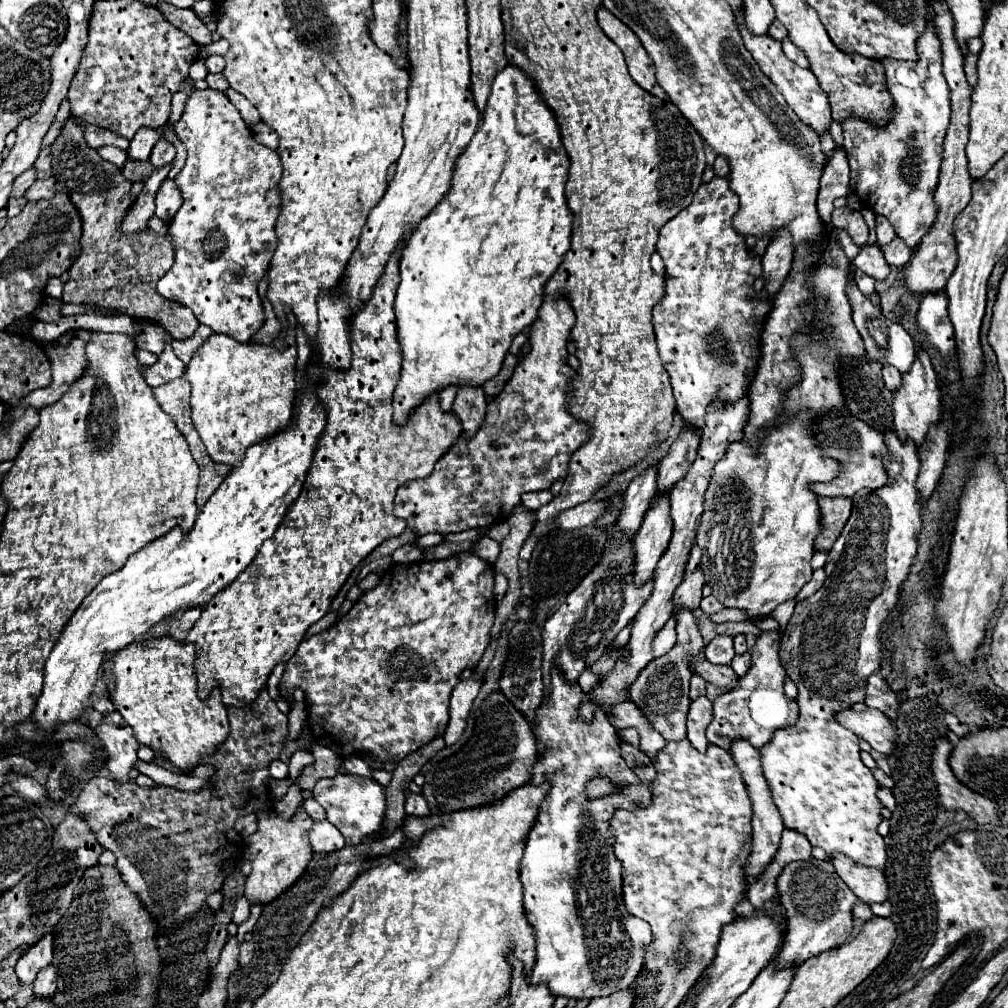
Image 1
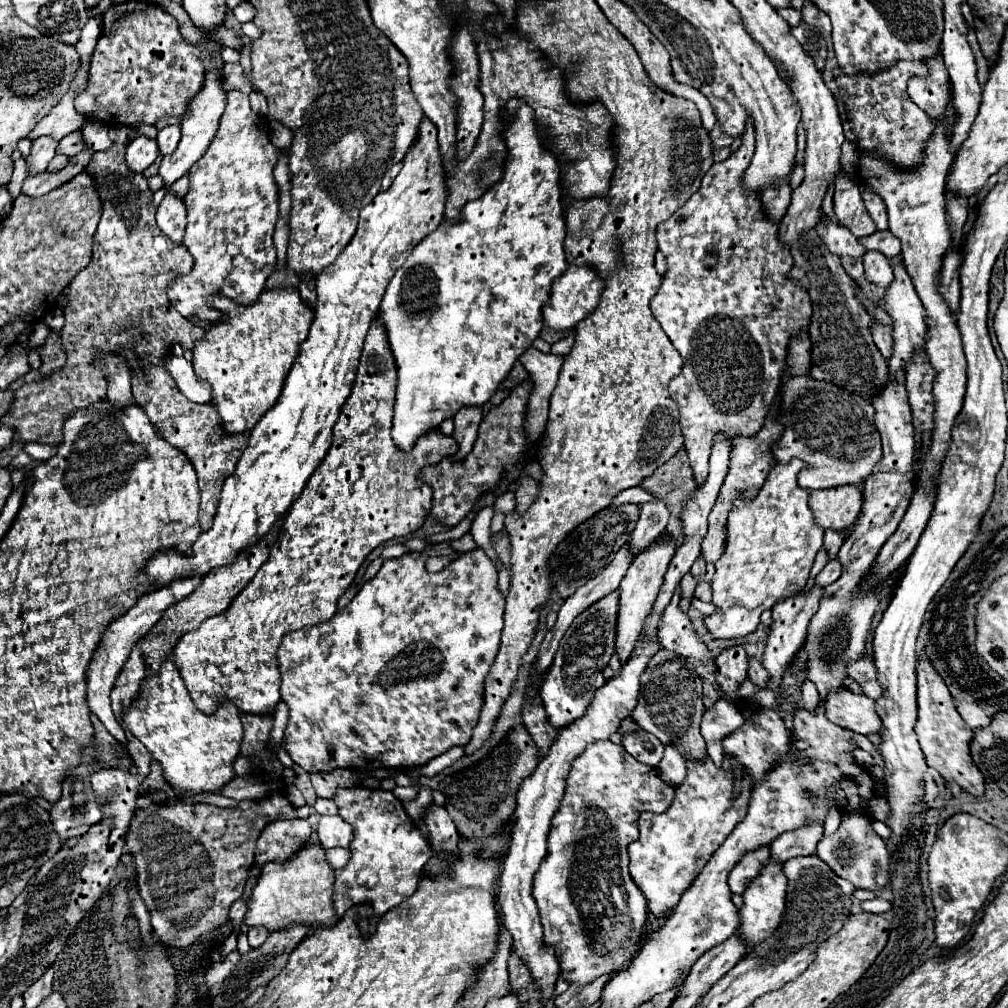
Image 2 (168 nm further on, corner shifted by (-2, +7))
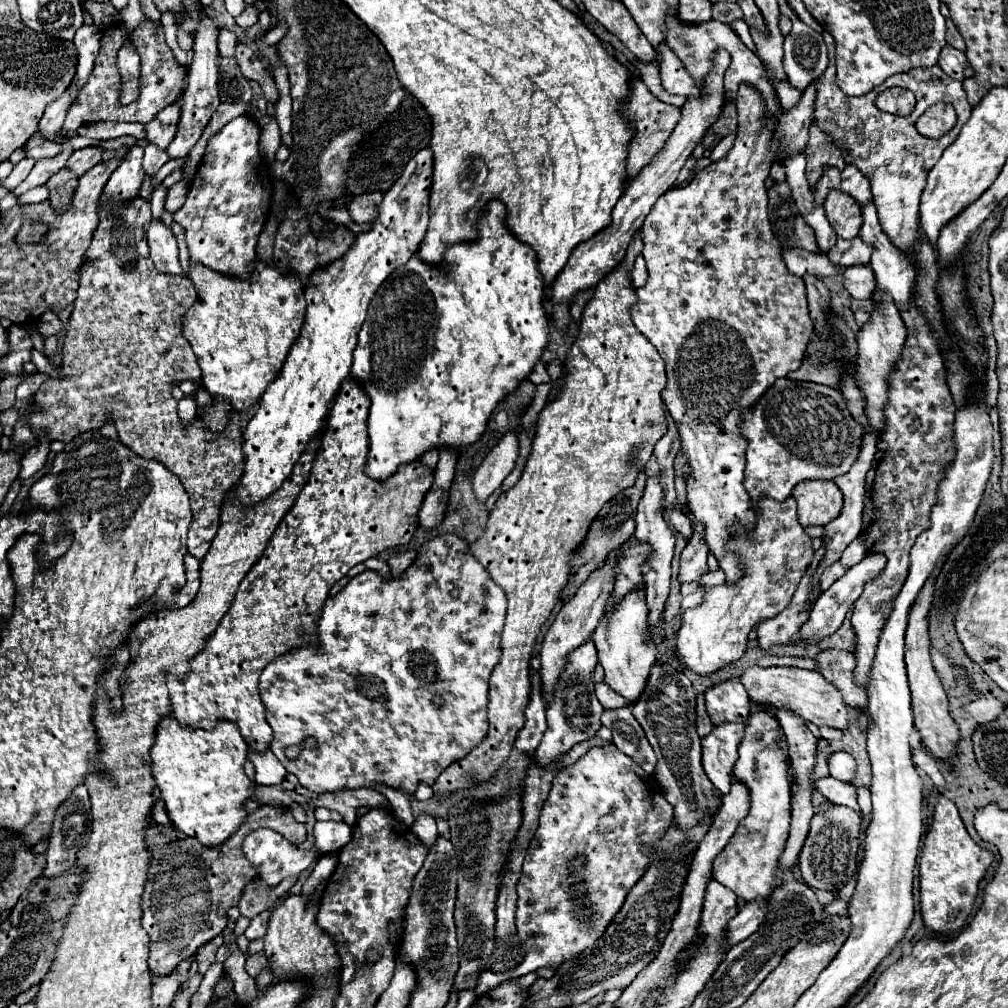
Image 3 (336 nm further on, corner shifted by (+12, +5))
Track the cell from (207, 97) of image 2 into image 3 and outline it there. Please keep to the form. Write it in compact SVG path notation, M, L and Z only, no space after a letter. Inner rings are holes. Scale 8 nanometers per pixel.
M202 17L198 21L198 31L194 35L194 49L192 49L194 59L188 65L188 89L180 99L182 117L180 117L180 123L178 123L178 133L176 133L174 141L168 145L168 149L166 149L170 159L180 159L180 157L186 157L190 153L190 149L200 139L204 127L208 125L212 113L220 105L218 87L216 87L216 79L218 79L218 47L216 47L216 39L218 39L218 27L214 25L214 19L212 17Z

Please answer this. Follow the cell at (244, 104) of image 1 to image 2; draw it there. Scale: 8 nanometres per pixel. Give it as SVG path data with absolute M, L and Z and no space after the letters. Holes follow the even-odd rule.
M252 91L248 97L250 97L250 105L252 105L252 111L254 111L254 113L258 113L258 115L268 115L268 105L266 105L264 95L260 95L258 91Z

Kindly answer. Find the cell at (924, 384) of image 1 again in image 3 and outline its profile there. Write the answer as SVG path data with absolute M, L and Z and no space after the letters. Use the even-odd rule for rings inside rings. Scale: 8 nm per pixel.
M866 203L862 207L862 213L864 213L864 225L860 229L860 239L864 239L868 245L874 247L872 251L872 259L870 259L870 267L874 269L874 275L876 275L876 281L878 281L878 289L880 295L888 293L892 295L894 303L898 309L904 309L908 307L910 303L910 293L912 293L912 287L914 287L914 279L916 279L916 271L914 271L914 265L890 243L890 239L884 235L880 223L878 223L878 215L876 215L876 207L874 203Z

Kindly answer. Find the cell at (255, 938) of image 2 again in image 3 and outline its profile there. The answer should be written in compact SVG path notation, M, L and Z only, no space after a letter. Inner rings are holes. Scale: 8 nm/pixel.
M264 911L264 913L260 913L260 915L256 915L254 919L252 919L252 923L250 923L250 927L246 929L246 937L248 937L248 941L254 941L254 939L262 939L264 935L266 935L266 927L268 925L268 913Z

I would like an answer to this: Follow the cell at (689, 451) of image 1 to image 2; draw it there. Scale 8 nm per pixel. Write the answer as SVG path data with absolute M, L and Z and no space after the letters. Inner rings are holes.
M654 497L654 501L640 505L640 517L632 533L632 553L636 555L644 547L648 547L666 529L666 523L668 507L662 497Z

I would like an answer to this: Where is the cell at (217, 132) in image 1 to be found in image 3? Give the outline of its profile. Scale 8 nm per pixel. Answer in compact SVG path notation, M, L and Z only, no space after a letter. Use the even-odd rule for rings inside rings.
M240 115L226 123L222 131L208 141L186 203L174 213L174 221L186 229L190 259L240 279L248 279L252 273L256 241L266 221L264 211L272 191L270 175L258 151L258 139L260 125L252 117Z

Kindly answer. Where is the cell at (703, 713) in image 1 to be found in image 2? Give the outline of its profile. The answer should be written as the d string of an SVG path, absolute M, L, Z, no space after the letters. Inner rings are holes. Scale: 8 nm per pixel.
M718 699L710 709L704 711L702 715L702 723L700 723L700 731L702 737L706 741L706 749L708 755L712 757L714 763L722 763L722 739L726 735L730 735L734 729L738 729L744 723L738 707L734 707L734 703L728 703L724 699Z

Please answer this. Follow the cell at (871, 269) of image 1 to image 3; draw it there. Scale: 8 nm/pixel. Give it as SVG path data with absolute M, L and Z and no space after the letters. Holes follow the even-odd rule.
M854 265L844 269L844 287L854 299L870 299L874 289L876 289L876 279L874 271L868 265Z

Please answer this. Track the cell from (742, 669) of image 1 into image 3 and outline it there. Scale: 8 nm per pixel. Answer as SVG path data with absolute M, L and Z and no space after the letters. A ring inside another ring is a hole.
M842 751L830 757L828 767L830 767L832 777L836 777L838 781L846 781L846 783L850 783L856 773L856 761L848 753L842 753Z

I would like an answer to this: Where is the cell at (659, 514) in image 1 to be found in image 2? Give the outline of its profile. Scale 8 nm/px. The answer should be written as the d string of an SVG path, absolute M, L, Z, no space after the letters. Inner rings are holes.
M670 537L670 541L666 545L658 545L658 541L654 541L654 545L650 545L650 549L646 549L646 553L638 553L638 557L634 557L634 561L630 563L630 569L626 571L626 575L620 583L620 611L618 611L618 635L616 635L616 653L620 655L620 661L626 661L630 657L634 641L642 633L644 617L650 613L650 607L660 591L666 567L670 563L674 551L676 551L674 537Z

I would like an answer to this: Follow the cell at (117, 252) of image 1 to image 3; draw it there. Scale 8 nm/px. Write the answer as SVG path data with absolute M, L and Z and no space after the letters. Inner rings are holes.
M138 197L130 201L120 209L116 217L110 217L104 209L100 209L98 217L100 223L94 231L86 261L80 271L80 289L74 301L70 329L64 341L64 359L60 367L66 373L66 379L48 379L32 397L32 401L42 407L42 411L30 413L32 433L36 437L48 433L50 439L68 443L76 435L90 429L100 429L108 419L112 419L124 445L128 445L136 455L144 459L154 459L162 463L184 485L194 515L188 533L188 553L192 553L196 559L202 559L208 553L210 543L220 527L220 507L226 491L236 485L236 479L240 479L240 467L244 467L244 451L240 451L240 419L238 413L234 413L232 421L226 425L228 429L224 429L222 435L204 429L198 413L213 399L205 388L194 393L197 417L187 427L180 425L176 407L166 407L168 401L174 401L174 385L180 385L186 379L200 379L196 357L192 355L192 349L188 347L188 341L180 331L180 319L184 317L184 311L188 311L188 307L196 301L196 289L188 277L164 275L154 267L146 243L146 231L152 219L150 203L146 199ZM98 273L106 275L104 281L94 281L94 275Z

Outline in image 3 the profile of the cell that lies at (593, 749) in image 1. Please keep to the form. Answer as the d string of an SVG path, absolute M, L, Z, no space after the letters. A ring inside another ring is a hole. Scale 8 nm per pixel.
M616 745L592 747L576 763L562 769L552 781L550 797L540 813L540 827L530 843L518 881L516 929L526 957L512 973L522 977L540 967L558 967L586 947L592 947L620 911L628 891L646 873L648 855L640 847L656 847L660 835L672 825L672 819L672 805L664 799L656 777L638 767Z

